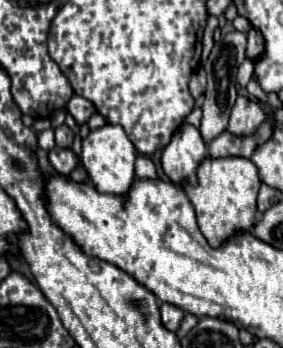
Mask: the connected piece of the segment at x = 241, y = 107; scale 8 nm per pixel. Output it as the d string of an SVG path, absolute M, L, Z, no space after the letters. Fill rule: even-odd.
M238 96L236 104L232 106L228 130L232 134L254 134L254 130L266 120L266 112L262 104L254 102L252 98Z

